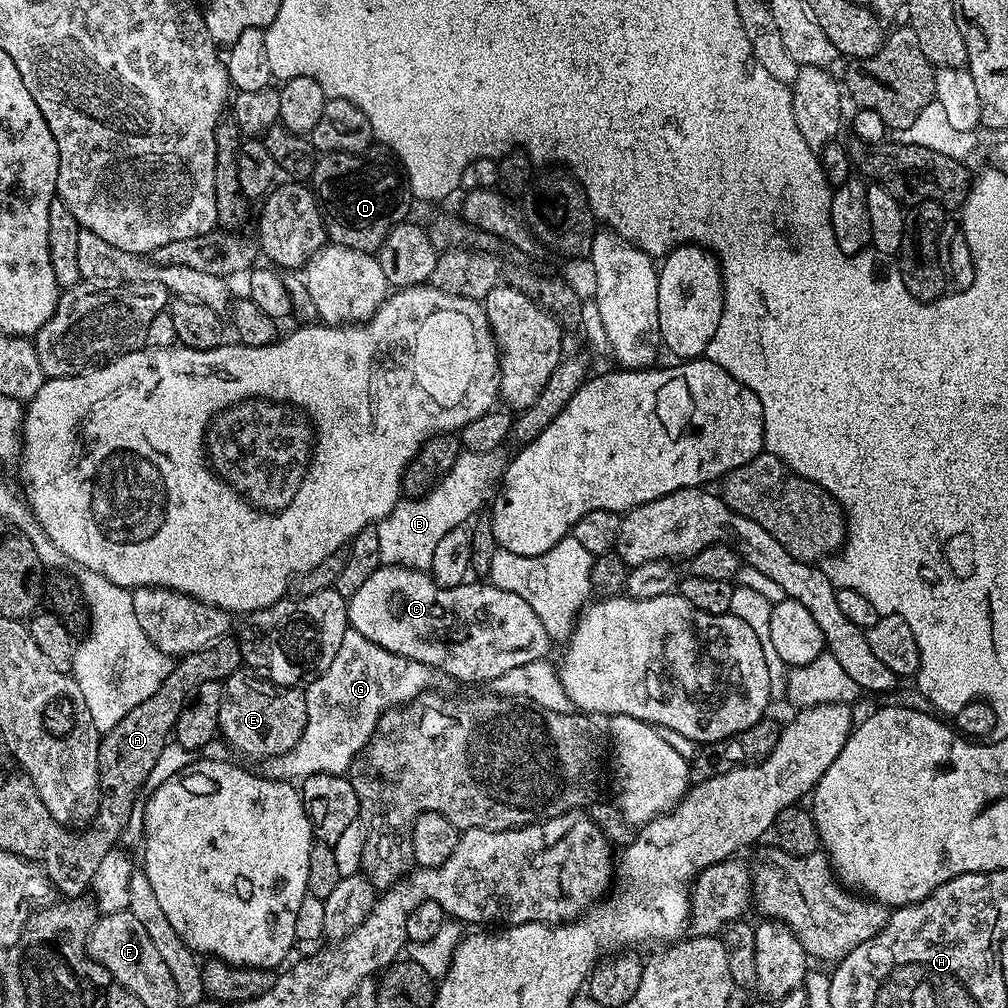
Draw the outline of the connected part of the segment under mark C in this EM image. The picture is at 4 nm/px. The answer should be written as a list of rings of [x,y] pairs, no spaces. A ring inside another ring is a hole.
[[[384,564],[353,596],[347,597],[348,623],[351,631],[370,638],[382,650],[390,650],[399,656],[422,662],[437,673],[445,672],[464,684],[480,684],[483,680],[494,682],[502,674],[514,670],[514,666],[526,666],[526,662],[543,660],[549,654],[553,637],[542,626],[538,614],[518,594],[496,588],[491,582],[465,582],[458,586],[438,586],[428,572],[416,568],[404,568],[401,564]]]

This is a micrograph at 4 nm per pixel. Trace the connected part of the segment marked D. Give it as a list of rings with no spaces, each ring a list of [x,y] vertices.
[[[323,153],[312,170],[310,184],[316,193],[328,240],[350,250],[376,254],[393,226],[409,219],[414,197],[403,167],[387,155],[372,155]]]

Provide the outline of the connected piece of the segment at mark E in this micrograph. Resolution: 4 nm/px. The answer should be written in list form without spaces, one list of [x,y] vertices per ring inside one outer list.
[[[248,670],[233,672],[223,681],[222,687],[219,735],[222,740],[224,736],[234,751],[252,760],[267,762],[286,754],[302,738],[306,726],[306,698],[299,687],[281,688],[279,684]]]

